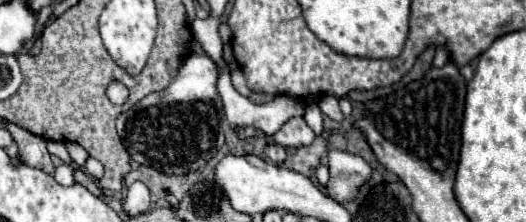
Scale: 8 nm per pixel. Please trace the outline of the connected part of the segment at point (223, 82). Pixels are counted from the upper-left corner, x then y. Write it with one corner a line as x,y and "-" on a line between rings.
222,69
218,79
218,93
224,103
226,119
232,125
234,131
256,127
258,131
264,131
266,135
274,135
288,119
302,117
306,111
306,105
290,95
274,95
272,101
256,105
250,99
238,95
230,83
230,75
226,69

